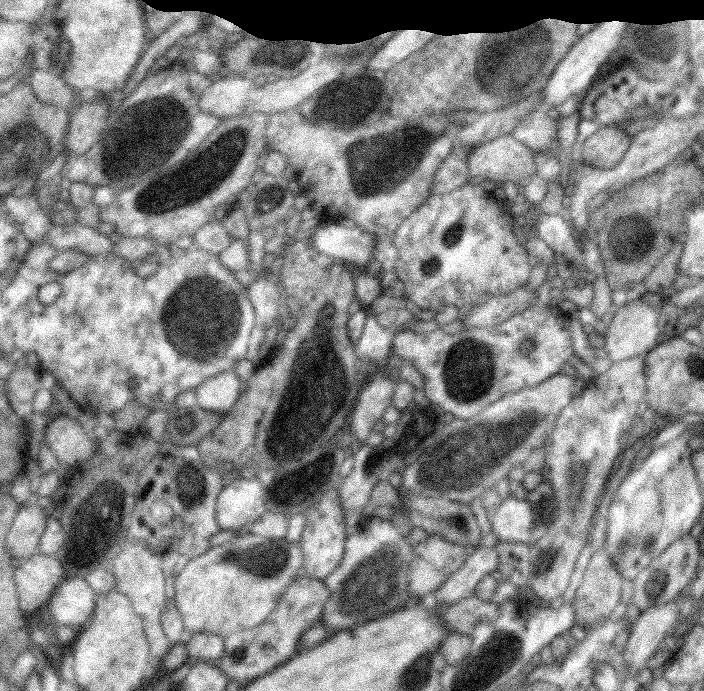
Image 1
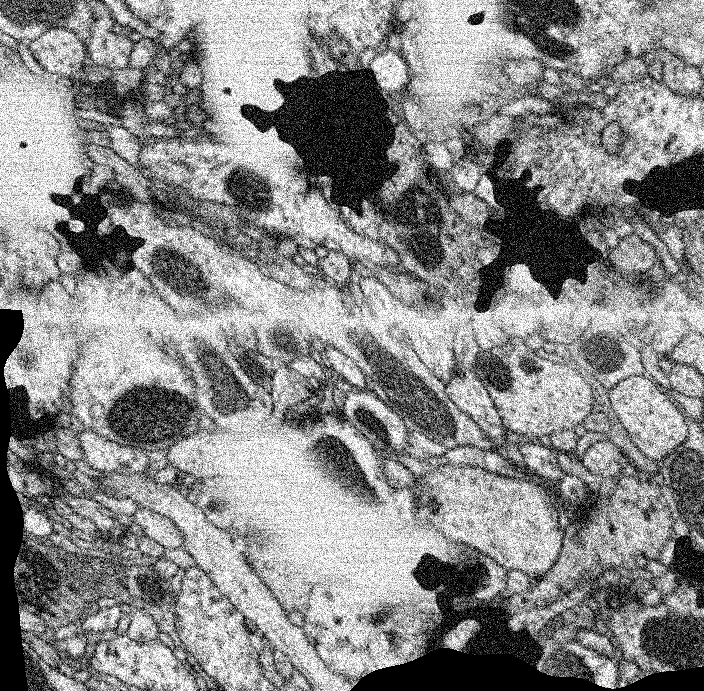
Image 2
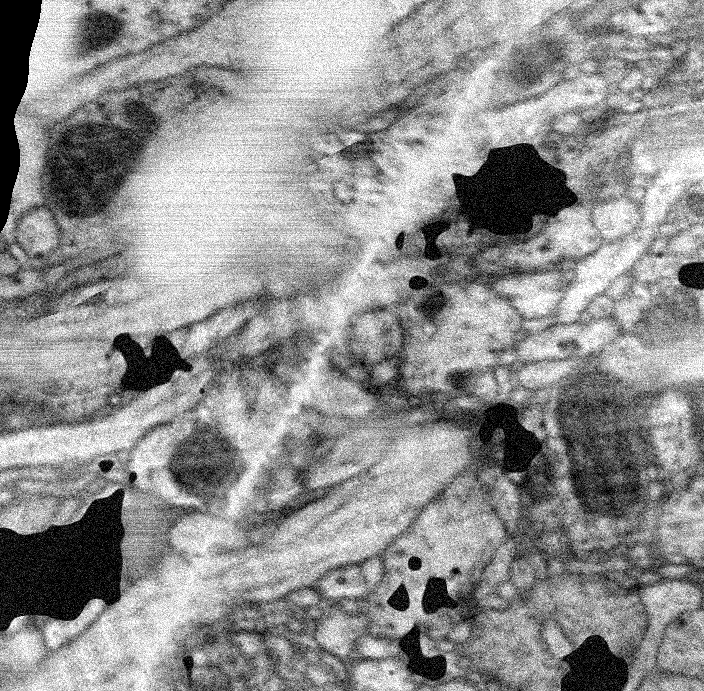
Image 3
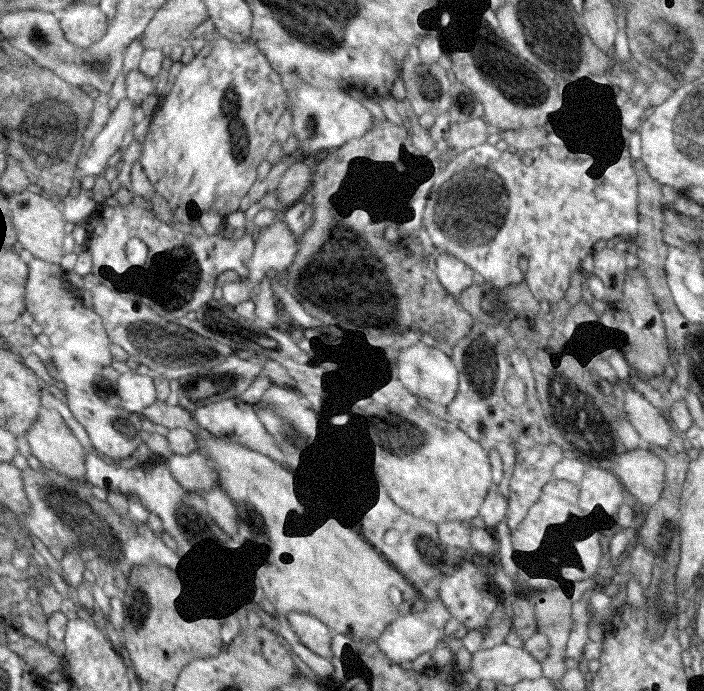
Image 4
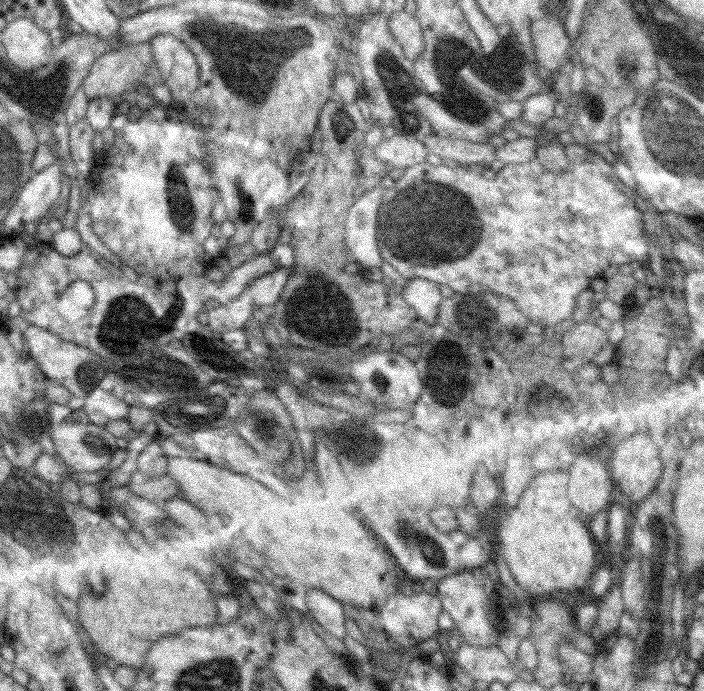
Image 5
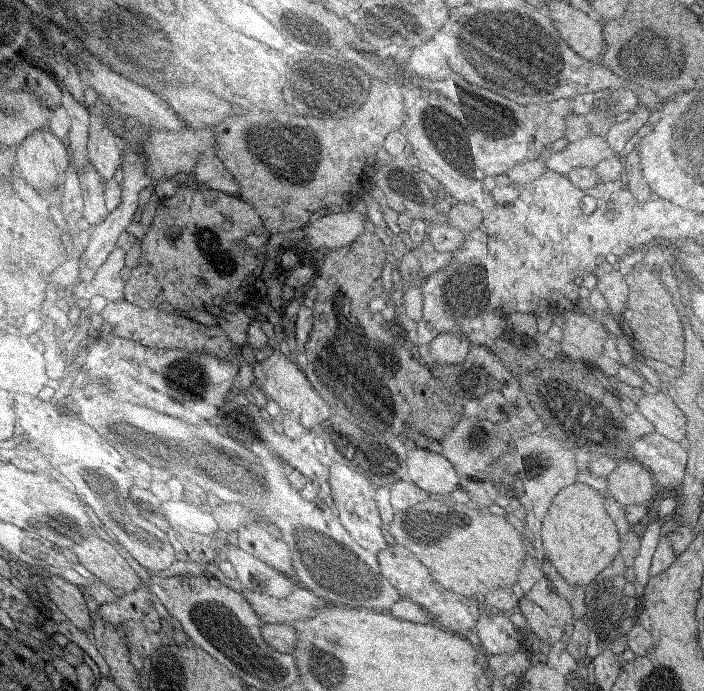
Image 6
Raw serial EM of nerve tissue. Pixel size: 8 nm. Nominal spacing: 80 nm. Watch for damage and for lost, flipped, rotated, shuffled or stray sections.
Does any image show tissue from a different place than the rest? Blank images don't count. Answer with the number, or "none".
3

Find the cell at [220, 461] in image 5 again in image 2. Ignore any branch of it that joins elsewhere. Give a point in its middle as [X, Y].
[347, 369]

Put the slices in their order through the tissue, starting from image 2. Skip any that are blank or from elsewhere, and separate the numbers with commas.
2, 6, 1, 4, 5

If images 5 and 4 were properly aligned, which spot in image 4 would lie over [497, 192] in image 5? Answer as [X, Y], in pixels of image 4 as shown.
[530, 173]

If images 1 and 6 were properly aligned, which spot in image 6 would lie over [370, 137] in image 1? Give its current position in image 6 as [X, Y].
[298, 122]

